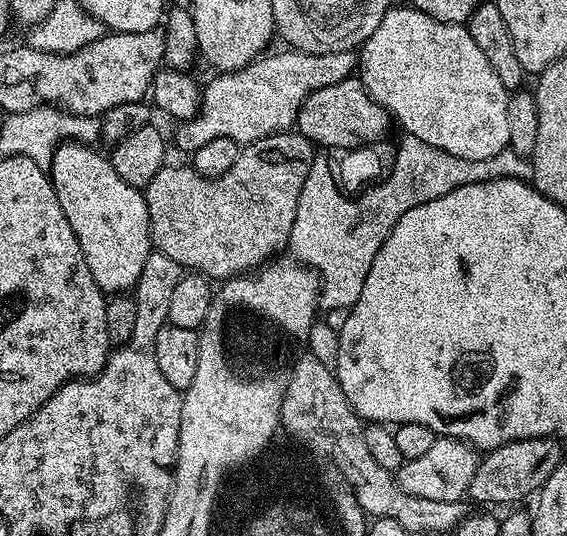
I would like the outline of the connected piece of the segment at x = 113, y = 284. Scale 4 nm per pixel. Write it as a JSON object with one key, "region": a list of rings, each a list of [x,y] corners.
{"region":[[[74,141],[60,146],[55,152],[49,174],[57,193],[57,201],[61,201],[61,209],[81,245],[85,265],[89,265],[89,273],[93,273],[93,281],[97,281],[97,285],[108,296],[122,295],[137,287],[141,268],[145,266],[145,261],[153,250],[147,197],[140,188],[121,181],[121,176],[117,174],[117,169],[113,169],[110,158],[104,152],[102,155],[95,150],[99,149]]]}

